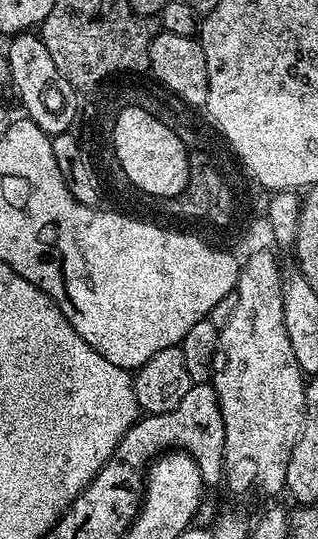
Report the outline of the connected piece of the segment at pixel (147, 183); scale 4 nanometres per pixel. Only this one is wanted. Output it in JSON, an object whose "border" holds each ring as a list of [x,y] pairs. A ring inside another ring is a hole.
{"border":[[[133,106],[122,112],[118,119],[118,156],[122,156],[126,172],[130,172],[130,176],[134,176],[142,188],[150,188],[150,192],[178,192],[178,188],[182,188],[182,180],[186,180],[183,146],[184,142],[146,106]]]}

